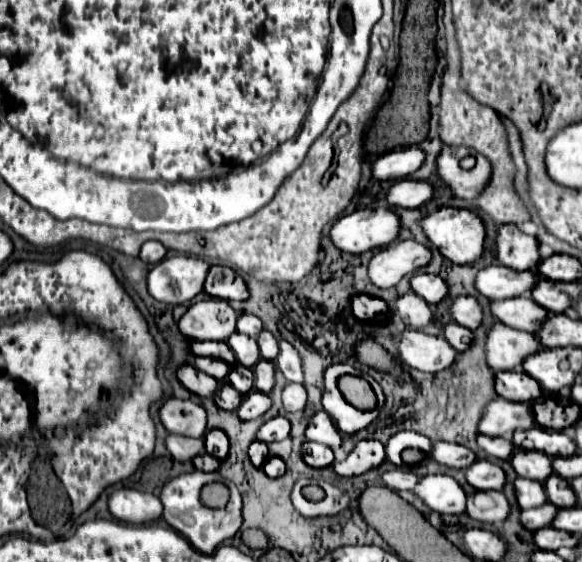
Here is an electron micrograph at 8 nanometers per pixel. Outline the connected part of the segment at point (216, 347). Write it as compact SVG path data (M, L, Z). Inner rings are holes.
M189 341L189 351L195 357L209 355L227 363L235 363L235 359L231 359L231 351L227 351L227 343L223 341Z

